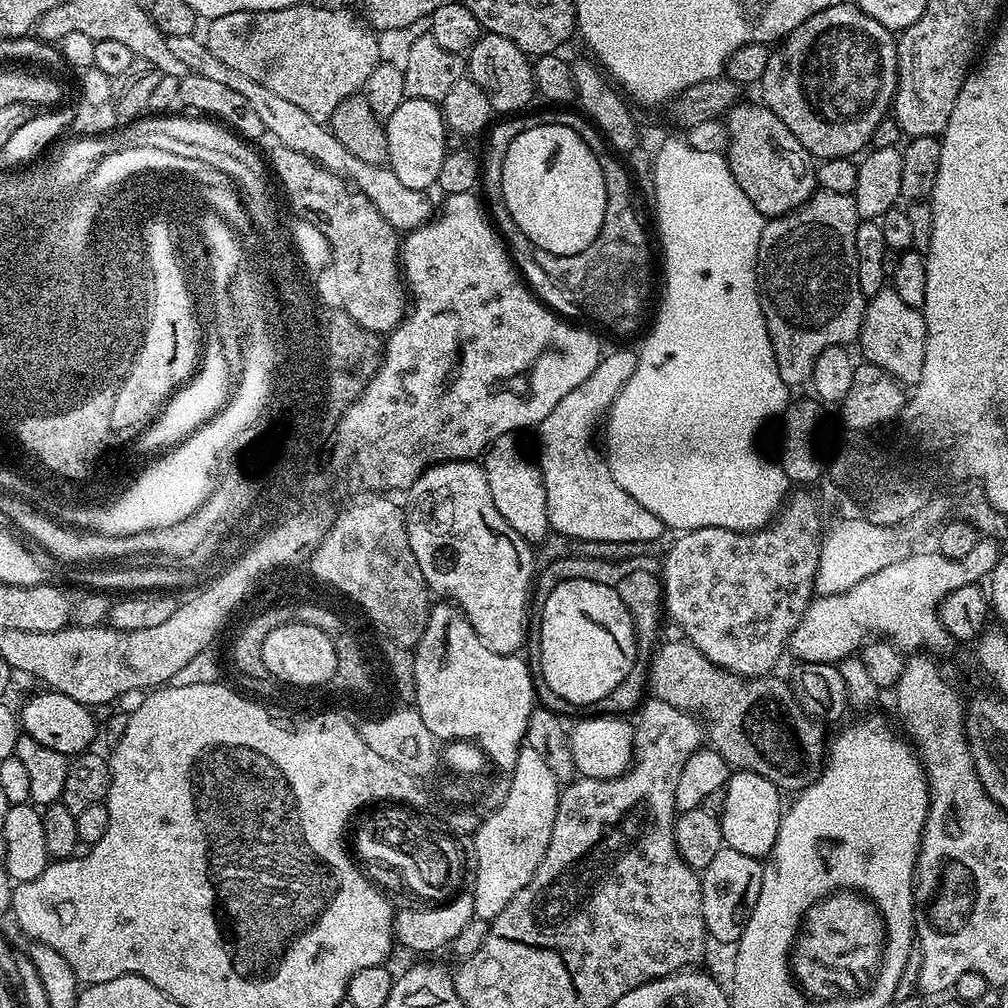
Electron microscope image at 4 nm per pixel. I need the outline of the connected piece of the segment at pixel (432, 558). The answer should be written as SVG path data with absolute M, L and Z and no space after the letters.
M448 460L445 464L434 464L412 483L412 487L407 489L408 504L403 505L404 521L406 522L406 534L410 538L410 550L414 550L414 558L418 562L418 570L422 570L422 578L428 581L428 587L437 597L447 598L451 603L463 612L465 618L474 626L474 634L482 638L482 642L490 650L498 654L507 656L519 653L525 647L526 625L530 615L530 593L534 587L534 548L527 540L522 538L522 534L517 534L498 514L498 506L494 506L494 498L490 498L490 485L486 483L486 474L483 467L476 460Z

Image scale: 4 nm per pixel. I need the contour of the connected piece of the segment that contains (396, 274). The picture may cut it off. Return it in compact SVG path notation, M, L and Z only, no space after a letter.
M283 146L277 149L270 158L270 168L276 180L287 184L292 212L313 223L325 239L332 240L345 307L369 328L397 328L406 311L406 285L398 263L402 244L396 229L378 214L374 202L357 192L349 181L315 164L306 154Z

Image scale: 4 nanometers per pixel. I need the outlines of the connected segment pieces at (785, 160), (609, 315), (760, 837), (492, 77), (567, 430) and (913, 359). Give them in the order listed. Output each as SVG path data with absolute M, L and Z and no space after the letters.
M738 102L726 113L726 159L730 174L734 174L734 182L742 186L742 194L754 202L764 217L784 216L795 208L801 208L817 191L816 164L798 138L786 130L786 122L782 122L778 114L760 102L744 103Z
M612 151L608 156L606 214L594 242L573 256L551 256L534 247L526 254L570 299L576 300L578 307L585 308L594 319L600 320L602 327L612 332L634 331L643 322L652 300L652 248L632 194L633 177L625 161Z
M739 770L729 775L728 783L723 788L726 794L725 810L719 818L723 843L739 850L741 854L750 854L757 858L767 857L780 829L781 789L775 788L770 781L758 774Z
M484 32L473 48L466 53L466 72L471 80L490 98L490 106L496 114L516 114L527 109L536 92L532 77L533 61L510 38L502 38L493 32Z
M620 348L617 352L601 355L598 366L594 366L594 374L582 382L582 386L574 386L550 414L538 425L540 432L540 456L538 463L540 473L546 486L546 506L548 507L548 522L553 533L572 536L576 540L593 540L600 542L644 542L651 545L654 540L666 532L664 523L657 516L650 514L646 506L634 502L618 482L614 482L614 474L610 474L608 461L602 455L601 449L592 445L592 435L601 427L607 417L608 410L616 401L616 393L630 382L630 374L636 369L637 353L628 348Z
M885 286L881 292L874 294L864 305L864 321L860 327L858 345L864 351L863 359L869 364L876 364L905 386L914 386L922 378L922 358L926 358L926 322L923 311L906 306L896 291Z

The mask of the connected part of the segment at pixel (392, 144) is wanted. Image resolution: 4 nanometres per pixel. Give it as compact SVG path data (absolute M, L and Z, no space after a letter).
M406 98L402 106L398 106L394 114L390 114L384 129L388 143L387 167L391 168L398 182L419 192L431 189L438 178L438 170L442 170L442 158L446 151L443 111L433 101Z

